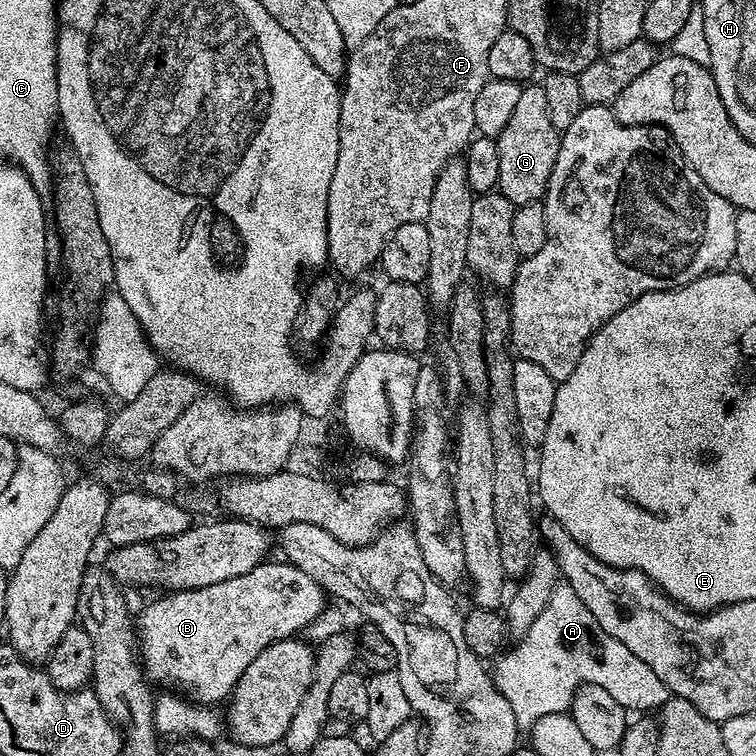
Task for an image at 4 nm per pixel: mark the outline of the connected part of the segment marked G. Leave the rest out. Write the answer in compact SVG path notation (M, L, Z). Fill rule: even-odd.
M532 82L521 87L514 111L510 113L506 126L502 126L500 135L495 137L500 179L498 190L513 206L543 201L554 162L558 158L562 132L550 122L546 104L545 91L539 83Z

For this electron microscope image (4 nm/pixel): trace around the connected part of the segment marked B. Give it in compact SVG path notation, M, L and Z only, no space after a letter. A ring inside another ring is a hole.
M287 562L272 563L259 564L254 570L250 570L250 574L238 574L238 578L226 578L226 582L214 582L214 586L202 586L181 592L169 591L167 594L160 594L157 600L150 601L141 610L140 616L138 612L138 655L147 679L153 685L164 684L160 686L168 690L179 690L187 699L195 703L214 706L218 704L218 700L224 702L229 699L239 678L242 677L242 674L246 674L246 666L250 666L250 662L254 662L254 658L258 658L258 654L262 654L262 650L266 650L266 646L279 640L293 639L297 634L303 633L309 624L313 624L326 607L324 589L318 586L318 582L314 582L314 578L309 578L304 571L298 570L298 566Z

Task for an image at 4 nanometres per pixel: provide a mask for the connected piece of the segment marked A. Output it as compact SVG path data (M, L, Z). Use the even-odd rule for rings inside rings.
M566 582L556 585L556 589L550 594L550 600L546 602L545 609L538 618L534 619L534 624L524 636L512 645L514 645L512 649L509 647L495 661L497 664L496 668L494 667L494 679L502 698L510 702L510 710L514 710L516 724L522 730L532 729L534 722L538 718L544 718L546 714L568 712L572 707L572 693L580 687L582 682L602 686L602 690L606 690L606 694L610 694L614 702L623 704L628 710L632 708L652 710L669 699L668 688L654 674L654 670L650 670L650 666L646 666L642 658L630 654L630 650L626 650L626 646L618 642L618 638L610 638L610 634L606 634L606 630L598 626L598 618L594 618L594 614L586 610L582 598L578 598L578 594L574 594L574 590Z

